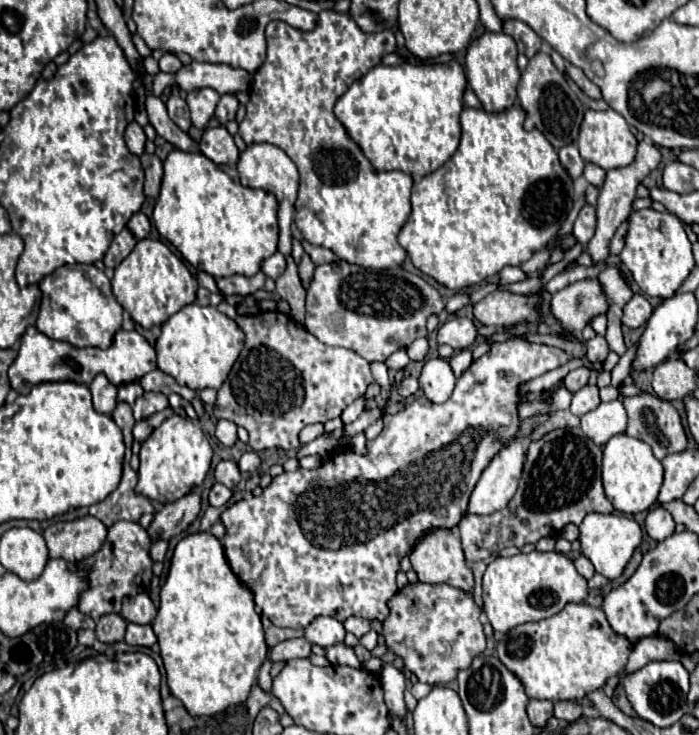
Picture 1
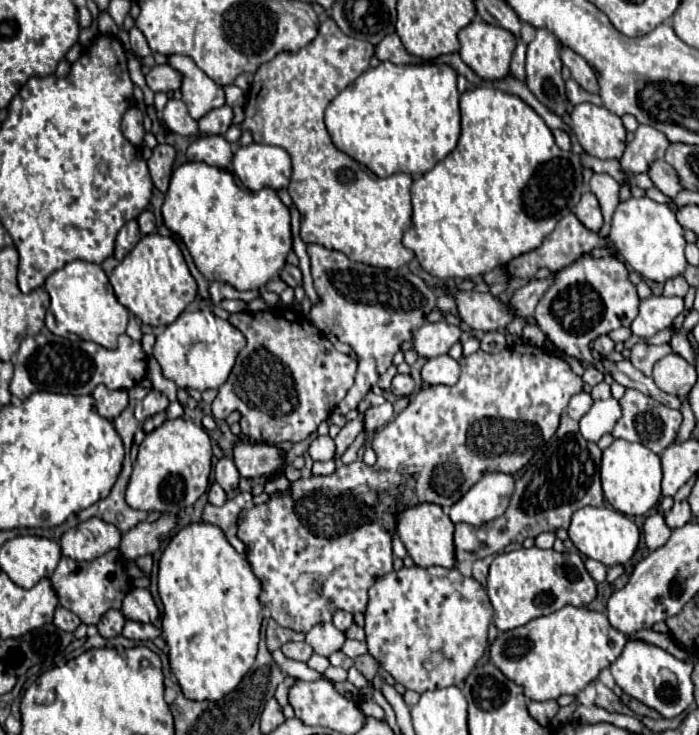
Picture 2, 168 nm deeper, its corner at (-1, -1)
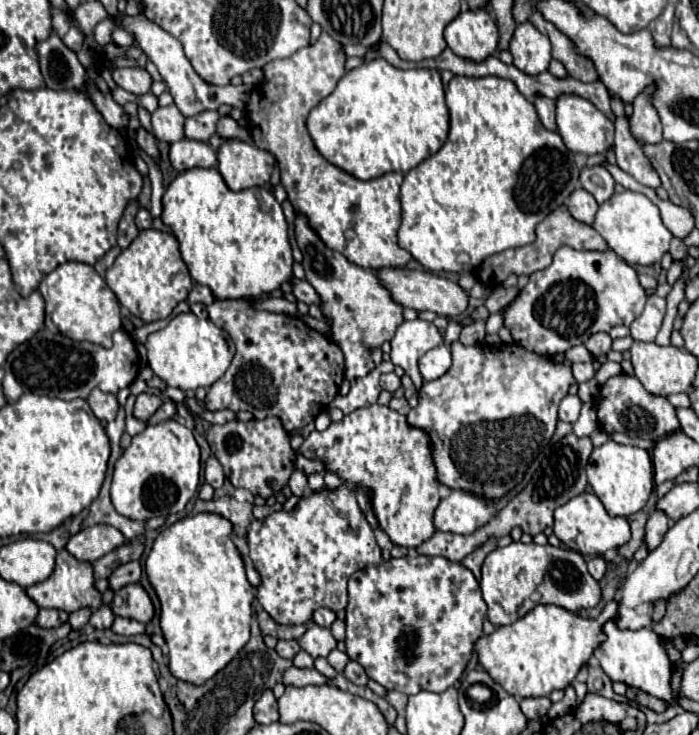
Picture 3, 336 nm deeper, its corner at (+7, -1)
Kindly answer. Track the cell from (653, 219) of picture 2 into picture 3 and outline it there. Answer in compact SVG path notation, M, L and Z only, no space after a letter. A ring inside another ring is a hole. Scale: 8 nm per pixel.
M631 190L613 194L607 202L603 202L595 216L593 228L607 240L609 248L631 266L651 266L659 262L663 254L669 252L669 242L673 238L673 234L661 222L659 208L645 194Z

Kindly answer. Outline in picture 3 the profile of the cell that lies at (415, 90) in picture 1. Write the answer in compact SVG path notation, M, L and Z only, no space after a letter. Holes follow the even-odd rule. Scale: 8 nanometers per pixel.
M375 58L349 70L337 82L335 90L311 110L307 128L317 150L359 180L387 172L405 174L433 156L447 140L449 110L441 76L433 68L399 70Z

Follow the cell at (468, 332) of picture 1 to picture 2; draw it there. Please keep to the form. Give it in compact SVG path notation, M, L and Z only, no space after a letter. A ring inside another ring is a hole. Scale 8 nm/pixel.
M425 322L413 332L411 344L419 358L435 358L447 354L461 338L461 328L447 322Z

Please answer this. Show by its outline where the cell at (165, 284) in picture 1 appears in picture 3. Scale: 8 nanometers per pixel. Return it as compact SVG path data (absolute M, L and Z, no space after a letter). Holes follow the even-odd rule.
M155 228L139 232L129 248L125 248L117 256L113 266L107 268L105 282L119 300L119 304L143 322L167 318L179 302L187 300L193 286L189 270L181 260L177 238L169 232L159 232Z

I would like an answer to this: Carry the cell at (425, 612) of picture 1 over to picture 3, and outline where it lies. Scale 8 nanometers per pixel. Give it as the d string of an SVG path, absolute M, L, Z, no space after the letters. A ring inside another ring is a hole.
M409 552L403 558L391 558L375 568L363 568L349 578L349 604L347 604L347 656L359 662L369 678L403 694L417 694L419 690L445 692L463 674L481 628L487 618L487 604L481 596L479 582L459 562L445 558L423 556Z

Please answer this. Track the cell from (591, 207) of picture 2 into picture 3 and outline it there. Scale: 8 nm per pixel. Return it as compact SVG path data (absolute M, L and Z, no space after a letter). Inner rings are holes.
M577 188L577 190L569 196L569 200L567 200L565 204L567 204L567 208L569 208L569 212L571 212L571 216L573 216L575 220L579 220L579 222L583 222L583 224L593 224L593 218L595 218L595 214L597 214L599 204L595 202L595 198L593 198L587 190Z

